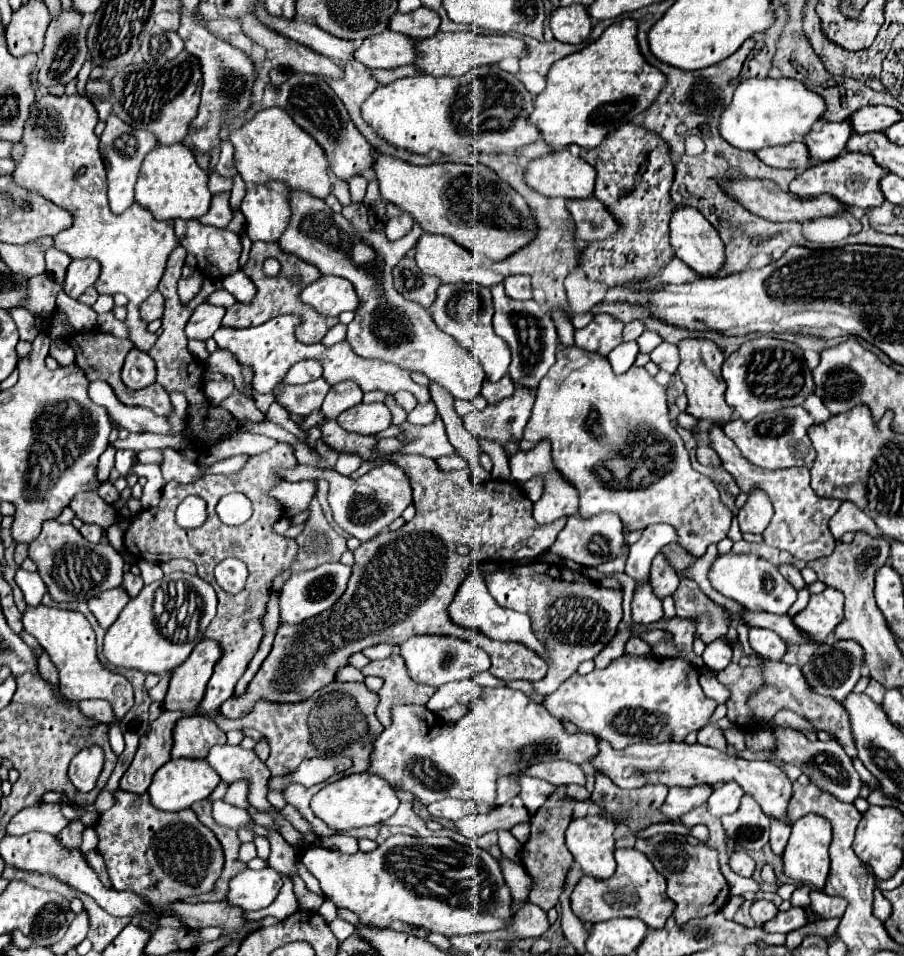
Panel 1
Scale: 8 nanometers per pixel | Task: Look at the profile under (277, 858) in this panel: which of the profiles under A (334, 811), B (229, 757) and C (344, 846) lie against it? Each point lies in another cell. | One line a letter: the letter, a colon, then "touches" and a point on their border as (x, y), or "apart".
A: apart
B: touches (285, 839)
C: apart

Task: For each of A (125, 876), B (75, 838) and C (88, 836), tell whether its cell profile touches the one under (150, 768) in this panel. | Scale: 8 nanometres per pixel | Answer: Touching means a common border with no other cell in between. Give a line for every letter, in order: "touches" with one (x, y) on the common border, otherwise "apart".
A: touches (132, 792)
B: apart
C: apart

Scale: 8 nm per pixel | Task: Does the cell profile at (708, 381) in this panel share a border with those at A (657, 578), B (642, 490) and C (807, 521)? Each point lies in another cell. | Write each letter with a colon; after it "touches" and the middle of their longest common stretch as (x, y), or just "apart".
A: apart
B: apart
C: touches (714, 423)

